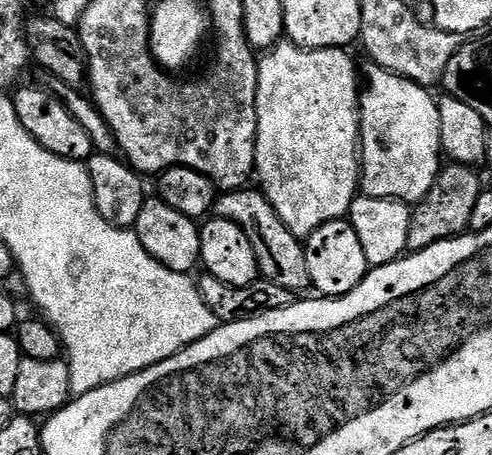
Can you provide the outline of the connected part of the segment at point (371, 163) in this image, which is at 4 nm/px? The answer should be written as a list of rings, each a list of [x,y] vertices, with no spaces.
[[[368,65],[359,96],[361,190],[369,198],[420,202],[433,188],[441,169],[439,103],[428,87]]]

